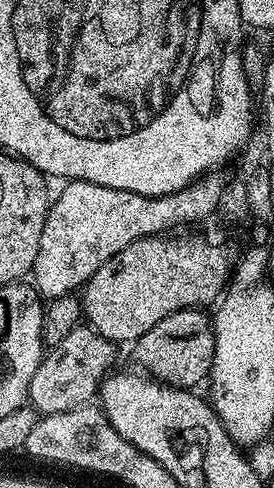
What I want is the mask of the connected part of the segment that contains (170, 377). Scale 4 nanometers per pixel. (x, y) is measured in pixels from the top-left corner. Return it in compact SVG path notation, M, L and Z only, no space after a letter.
M186 309L182 314L180 329L157 327L146 331L134 343L136 361L149 378L155 379L161 385L170 385L174 389L191 390L188 384L190 371L205 371L211 374L212 319L203 310Z

